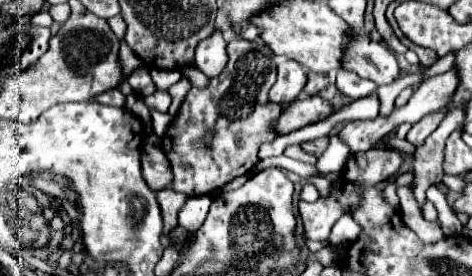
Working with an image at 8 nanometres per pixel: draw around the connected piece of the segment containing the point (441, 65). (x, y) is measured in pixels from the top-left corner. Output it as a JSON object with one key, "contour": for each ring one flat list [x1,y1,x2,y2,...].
{"contour":[[449,52,449,56,445,56,445,58,441,56,433,66,429,66,427,70,423,70,423,74,425,74,425,78,429,78,429,76,433,76,433,74,447,72,447,68,451,68,453,62,455,62,455,52]]}

